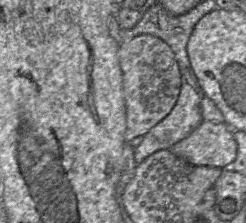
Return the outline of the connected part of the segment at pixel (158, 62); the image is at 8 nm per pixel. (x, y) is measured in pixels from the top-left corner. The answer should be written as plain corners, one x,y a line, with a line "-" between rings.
141,34
120,43
118,61
122,71
123,93
126,107
126,130
124,139
129,143
137,136
144,136
158,124
174,107
181,87
181,75
175,55
170,46
159,37

